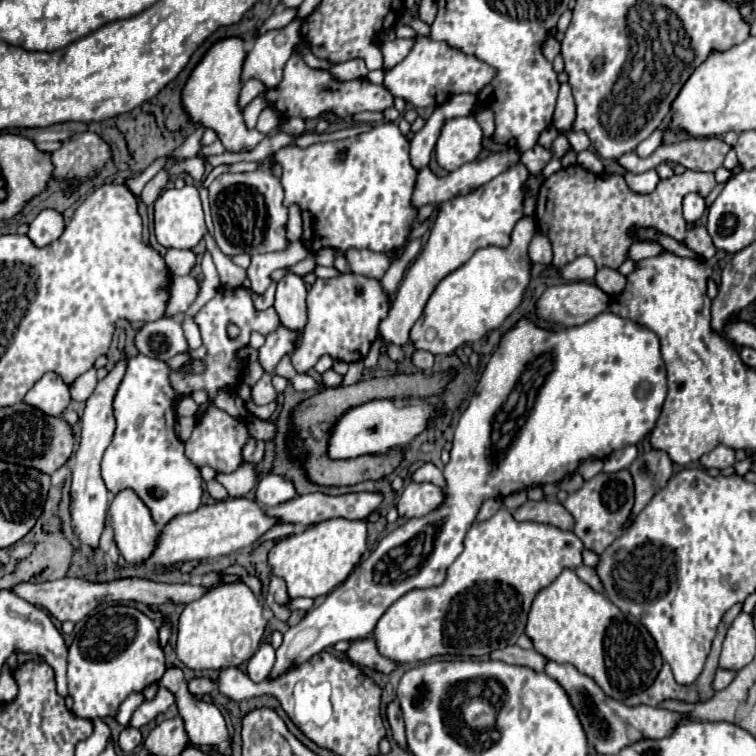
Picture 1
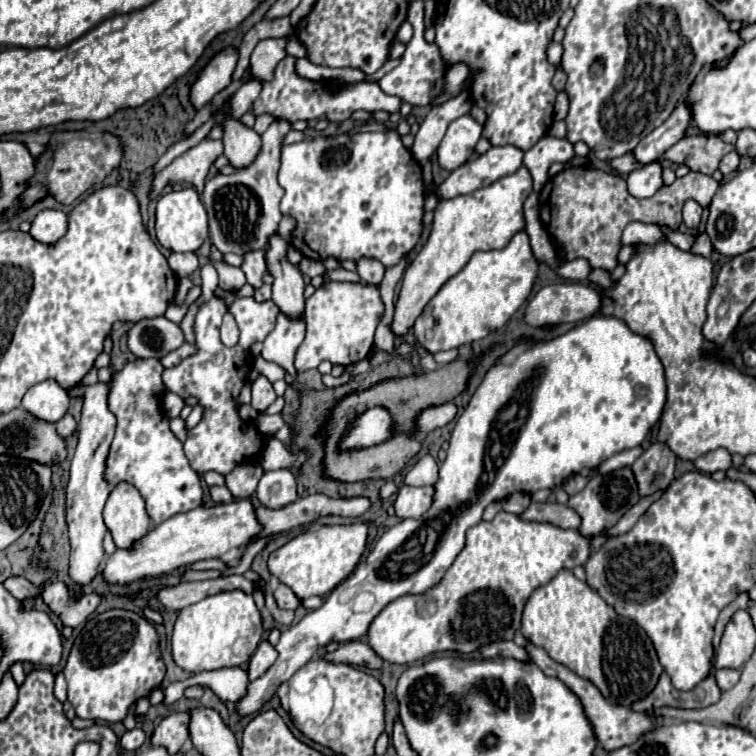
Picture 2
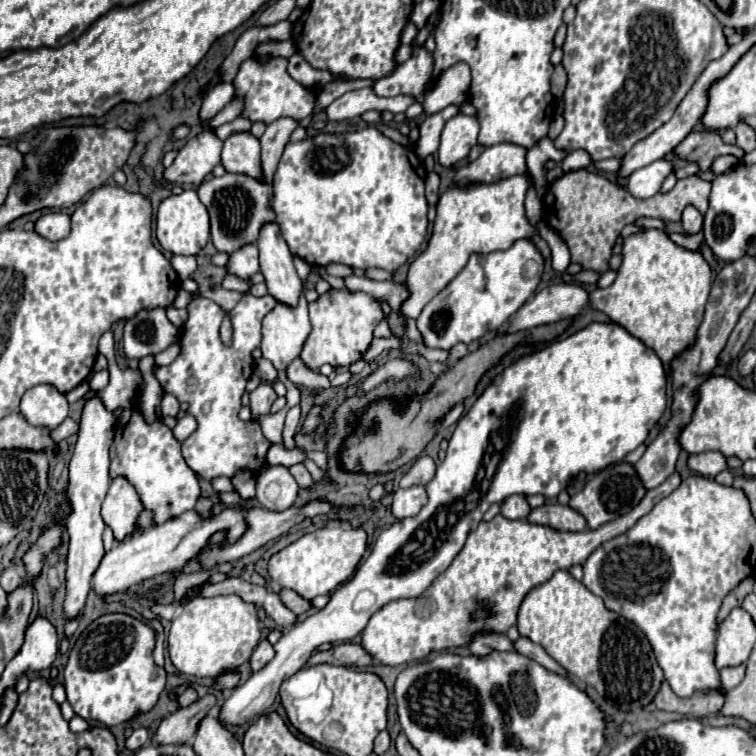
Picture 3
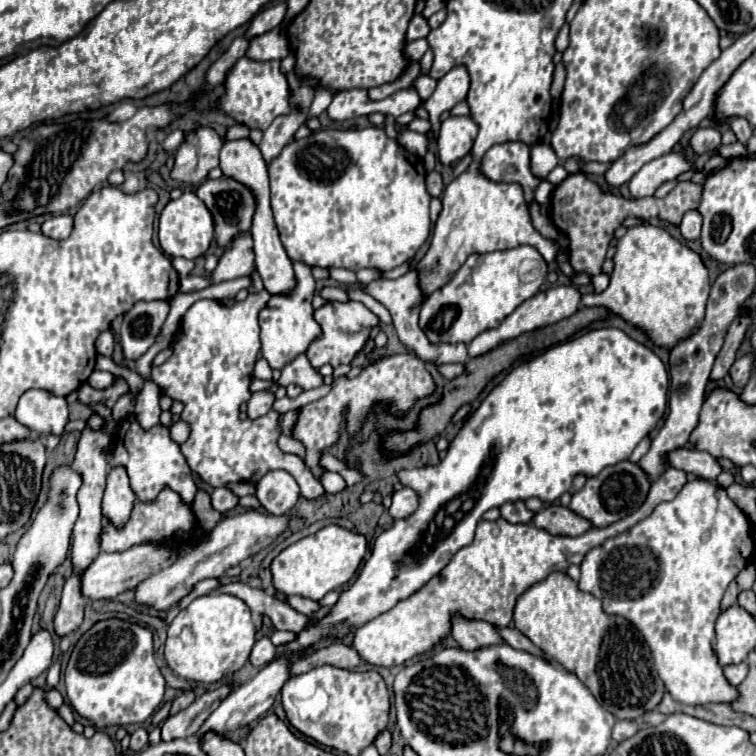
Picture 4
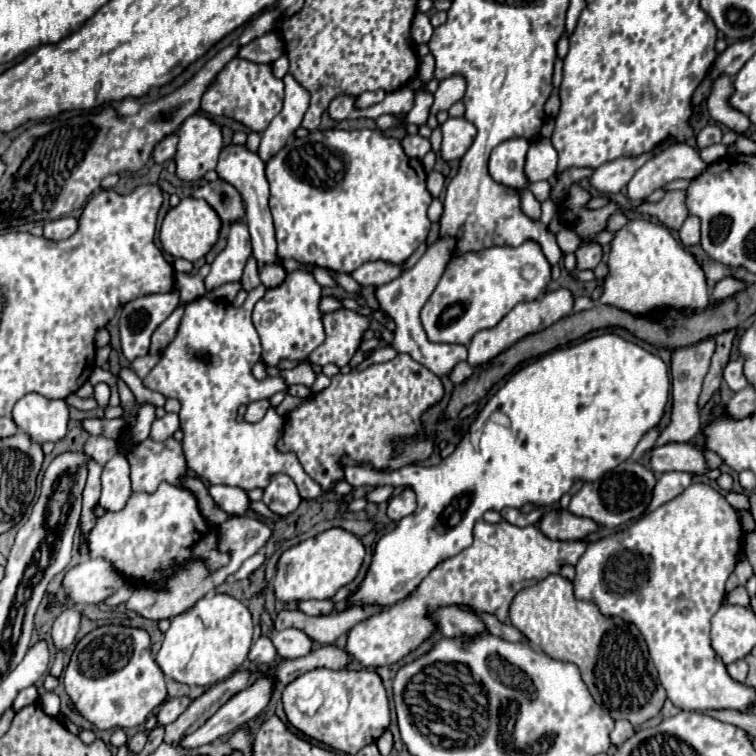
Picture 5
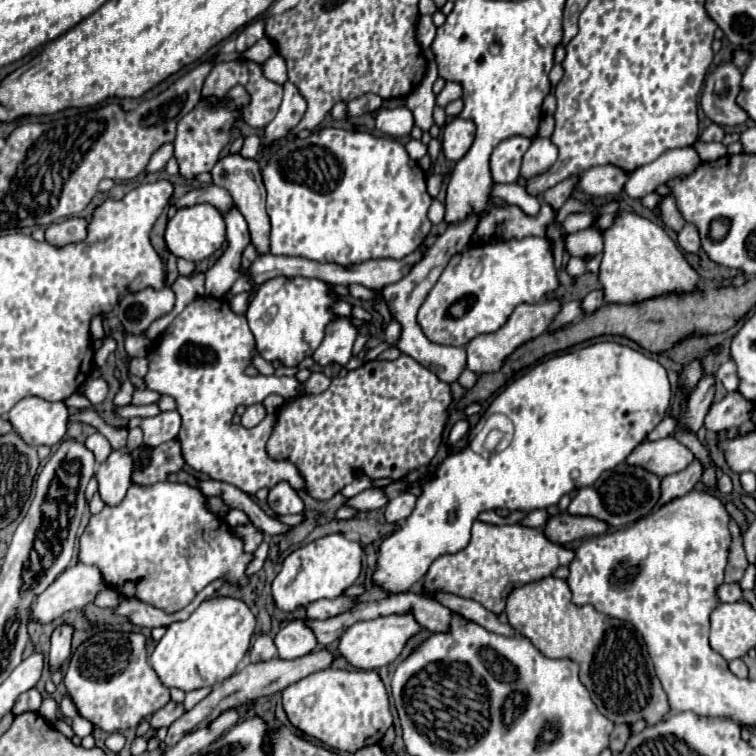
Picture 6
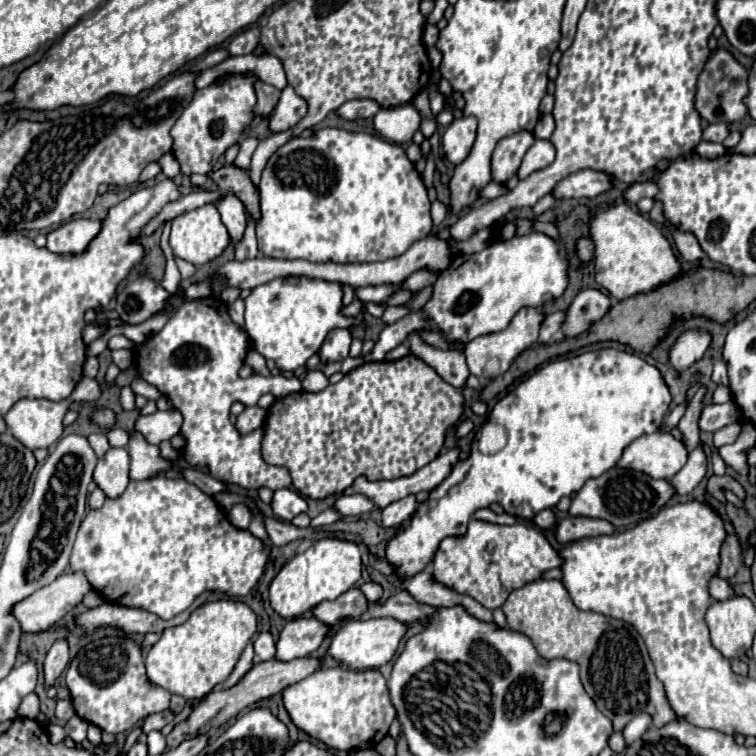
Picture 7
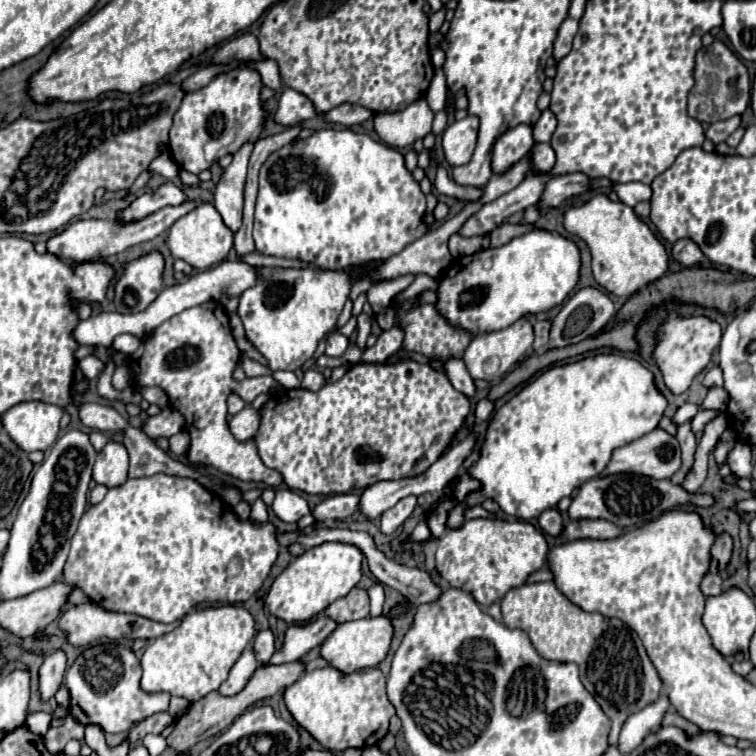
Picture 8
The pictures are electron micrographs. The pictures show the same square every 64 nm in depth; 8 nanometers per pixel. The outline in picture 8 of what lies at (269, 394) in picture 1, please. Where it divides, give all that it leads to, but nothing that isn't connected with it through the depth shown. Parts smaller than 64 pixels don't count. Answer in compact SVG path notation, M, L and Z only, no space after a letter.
M246 406L242 412L232 416L230 430L238 440L250 440L256 436L256 430L260 426L260 410Z

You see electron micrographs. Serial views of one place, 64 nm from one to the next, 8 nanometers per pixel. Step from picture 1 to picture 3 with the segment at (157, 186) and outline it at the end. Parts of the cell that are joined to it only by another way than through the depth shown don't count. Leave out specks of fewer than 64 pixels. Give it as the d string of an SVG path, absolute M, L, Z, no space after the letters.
M200 132L196 138L188 140L186 146L180 148L174 164L170 168L164 170L164 180L172 182L172 184L194 184L194 186L200 186L204 182L204 178L210 174L210 170L220 164L220 152L222 152L223 141L218 140L214 136L214 132Z

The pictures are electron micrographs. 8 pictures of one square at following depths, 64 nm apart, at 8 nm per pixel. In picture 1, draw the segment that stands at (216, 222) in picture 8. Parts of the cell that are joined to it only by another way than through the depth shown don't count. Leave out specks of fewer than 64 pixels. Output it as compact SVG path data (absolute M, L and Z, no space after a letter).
M186 184L184 188L164 190L160 198L154 202L154 230L156 230L156 240L164 248L194 248L206 234L204 210L198 188Z

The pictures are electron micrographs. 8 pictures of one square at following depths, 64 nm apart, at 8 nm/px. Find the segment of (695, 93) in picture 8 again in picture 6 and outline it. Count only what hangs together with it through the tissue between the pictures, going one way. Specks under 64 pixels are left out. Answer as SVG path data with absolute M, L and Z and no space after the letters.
M730 62L720 64L712 74L708 74L702 90L702 110L712 122L720 126L740 126L748 120L748 114L736 104L740 76L742 70Z

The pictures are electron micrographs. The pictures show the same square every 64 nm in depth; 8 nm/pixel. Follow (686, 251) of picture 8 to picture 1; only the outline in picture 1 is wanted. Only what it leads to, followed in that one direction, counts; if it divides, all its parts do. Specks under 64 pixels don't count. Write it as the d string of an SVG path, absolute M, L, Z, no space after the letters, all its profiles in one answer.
M686 194L682 208L684 208L684 218L686 218L686 222L694 224L694 222L700 220L700 216L704 214L704 210L706 210L706 200L700 198L700 194Z

